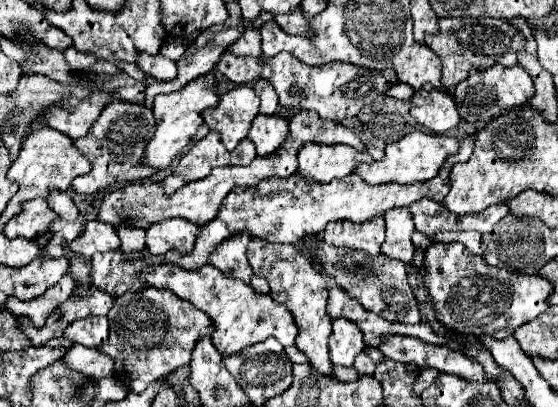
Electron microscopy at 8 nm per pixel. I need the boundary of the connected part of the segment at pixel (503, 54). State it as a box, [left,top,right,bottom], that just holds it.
[426,18,526,90]

